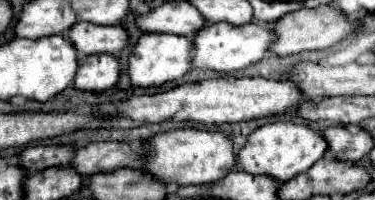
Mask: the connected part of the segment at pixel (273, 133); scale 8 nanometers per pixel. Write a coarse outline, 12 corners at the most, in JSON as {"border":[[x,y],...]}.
{"border":[[297,123],[257,127],[239,169],[277,183],[327,151],[321,133]]}

